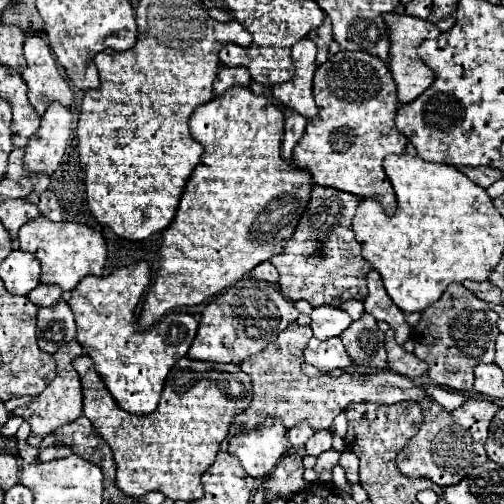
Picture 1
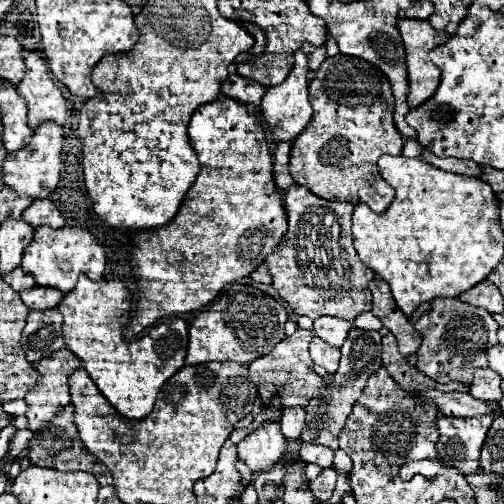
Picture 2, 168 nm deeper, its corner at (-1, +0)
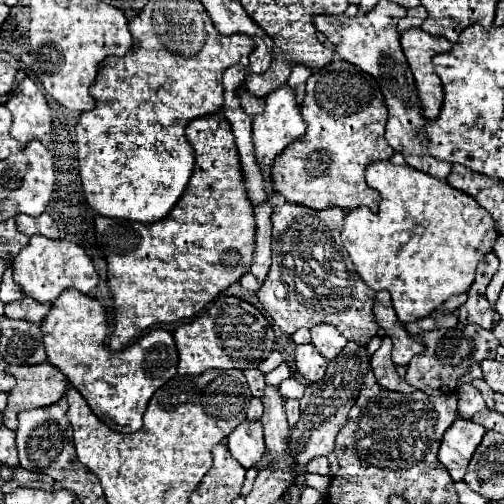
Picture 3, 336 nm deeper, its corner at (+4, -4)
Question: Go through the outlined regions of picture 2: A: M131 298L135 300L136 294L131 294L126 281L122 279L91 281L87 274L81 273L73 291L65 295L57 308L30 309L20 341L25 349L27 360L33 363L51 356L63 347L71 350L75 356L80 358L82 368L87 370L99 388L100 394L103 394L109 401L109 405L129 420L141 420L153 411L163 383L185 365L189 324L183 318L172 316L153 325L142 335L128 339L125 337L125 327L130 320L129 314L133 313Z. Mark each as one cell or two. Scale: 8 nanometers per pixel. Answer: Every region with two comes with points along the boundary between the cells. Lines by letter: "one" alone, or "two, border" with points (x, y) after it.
A: two, border (57, 307), (62, 316), (61, 328), (65, 346)

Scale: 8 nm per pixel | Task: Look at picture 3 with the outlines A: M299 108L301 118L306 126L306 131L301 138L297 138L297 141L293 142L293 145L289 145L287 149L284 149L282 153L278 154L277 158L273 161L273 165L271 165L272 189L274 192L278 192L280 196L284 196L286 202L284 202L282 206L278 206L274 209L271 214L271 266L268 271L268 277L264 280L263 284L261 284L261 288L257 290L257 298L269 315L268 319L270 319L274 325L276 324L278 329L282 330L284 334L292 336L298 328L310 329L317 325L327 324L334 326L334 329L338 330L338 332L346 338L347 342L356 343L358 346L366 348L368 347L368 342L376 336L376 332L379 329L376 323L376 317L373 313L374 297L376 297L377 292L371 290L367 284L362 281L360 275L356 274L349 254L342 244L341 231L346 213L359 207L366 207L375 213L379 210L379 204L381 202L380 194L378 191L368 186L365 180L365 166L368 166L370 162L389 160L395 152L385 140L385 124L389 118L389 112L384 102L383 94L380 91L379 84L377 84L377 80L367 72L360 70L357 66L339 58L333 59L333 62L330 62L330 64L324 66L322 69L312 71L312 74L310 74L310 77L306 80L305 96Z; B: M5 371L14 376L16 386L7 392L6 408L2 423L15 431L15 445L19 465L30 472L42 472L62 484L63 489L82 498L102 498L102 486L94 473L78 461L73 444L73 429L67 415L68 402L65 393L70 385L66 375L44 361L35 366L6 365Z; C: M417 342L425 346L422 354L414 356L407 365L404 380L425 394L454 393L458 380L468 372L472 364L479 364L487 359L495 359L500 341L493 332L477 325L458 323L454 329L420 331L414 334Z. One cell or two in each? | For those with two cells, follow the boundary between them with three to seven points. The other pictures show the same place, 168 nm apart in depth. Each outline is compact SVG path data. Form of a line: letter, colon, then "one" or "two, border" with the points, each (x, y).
A: two, border (286, 202), (304, 205), (312, 209), (338, 207), (345, 213)
B: two, border (64, 397), (60, 397), (48, 405), (22, 409), (16, 416), (17, 426), (15, 431)
C: one

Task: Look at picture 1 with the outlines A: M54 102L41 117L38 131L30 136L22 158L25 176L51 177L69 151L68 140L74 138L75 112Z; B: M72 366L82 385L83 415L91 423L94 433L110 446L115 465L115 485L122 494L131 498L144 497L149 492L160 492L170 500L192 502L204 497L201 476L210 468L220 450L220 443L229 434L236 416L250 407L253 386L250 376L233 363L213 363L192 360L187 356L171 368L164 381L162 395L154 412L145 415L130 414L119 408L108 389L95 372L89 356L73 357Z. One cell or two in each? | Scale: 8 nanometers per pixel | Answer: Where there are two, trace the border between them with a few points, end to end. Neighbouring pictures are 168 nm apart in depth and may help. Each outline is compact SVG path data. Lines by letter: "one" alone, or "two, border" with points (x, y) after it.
A: one
B: one

